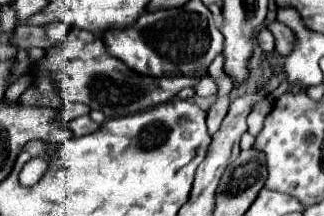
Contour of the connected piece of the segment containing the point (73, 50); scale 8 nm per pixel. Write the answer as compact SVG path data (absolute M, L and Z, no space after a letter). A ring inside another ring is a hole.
M71 29L67 39L61 45L47 51L43 61L39 63L39 75L43 73L53 73L53 77L59 81L59 93L65 101L81 101L89 105L89 95L91 95L93 103L89 107L103 111L109 119L125 115L125 113L147 111L155 105L167 103L183 87L195 87L201 81L201 75L199 77L175 75L175 77L161 77L161 79L139 75L131 71L123 61L111 57L97 35L91 35L89 31L79 31L79 29Z

